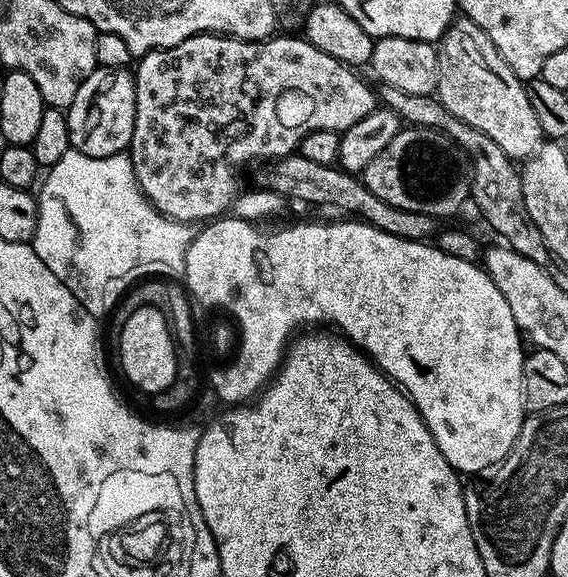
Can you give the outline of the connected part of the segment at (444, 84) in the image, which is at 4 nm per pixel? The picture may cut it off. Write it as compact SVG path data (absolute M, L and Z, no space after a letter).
M453 19L451 26L440 37L436 53L438 54L438 86L435 95L443 108L450 110L454 118L466 122L466 126L474 126L474 130L482 130L482 134L492 139L514 162L523 162L540 149L545 134L542 126L538 126L538 114L534 114L534 106L530 106L525 81L518 79L514 70L506 66L494 42L490 42L490 38L473 20Z

